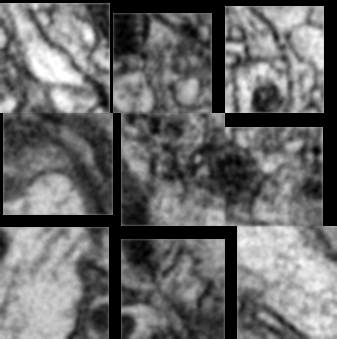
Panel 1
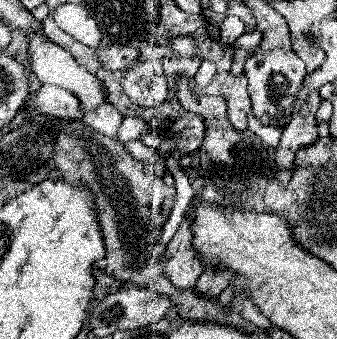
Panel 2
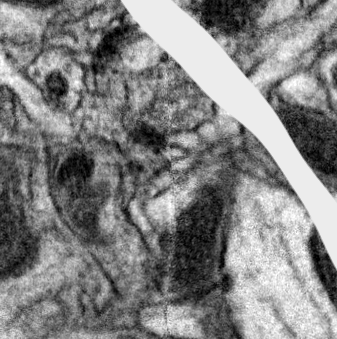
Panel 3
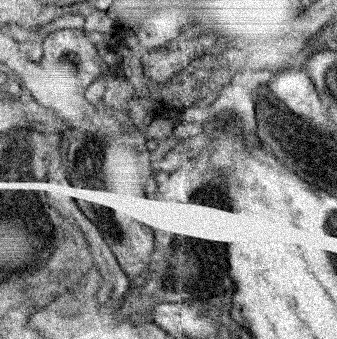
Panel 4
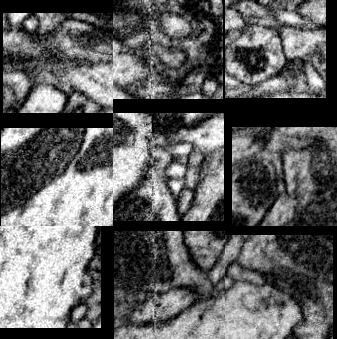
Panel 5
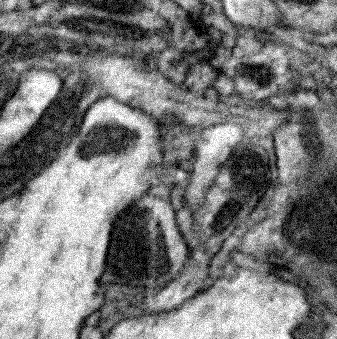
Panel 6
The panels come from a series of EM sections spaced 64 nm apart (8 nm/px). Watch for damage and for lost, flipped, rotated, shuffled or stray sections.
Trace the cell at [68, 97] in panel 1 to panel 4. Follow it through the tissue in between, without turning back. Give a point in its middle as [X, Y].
[292, 89]

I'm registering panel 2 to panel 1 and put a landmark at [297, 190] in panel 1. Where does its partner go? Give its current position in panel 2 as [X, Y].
[312, 176]

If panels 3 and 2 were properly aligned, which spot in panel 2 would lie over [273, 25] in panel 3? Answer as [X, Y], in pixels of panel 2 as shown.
[77, 37]

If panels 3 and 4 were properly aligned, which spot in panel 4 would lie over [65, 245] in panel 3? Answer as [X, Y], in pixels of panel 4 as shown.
[83, 235]

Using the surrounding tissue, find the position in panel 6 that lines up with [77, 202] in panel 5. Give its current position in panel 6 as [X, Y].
[77, 188]

